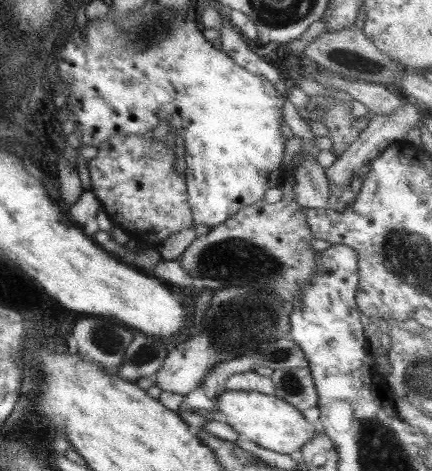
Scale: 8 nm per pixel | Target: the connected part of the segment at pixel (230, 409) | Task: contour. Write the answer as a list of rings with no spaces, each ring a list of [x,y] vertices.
[[[225,389],[217,395],[214,417],[229,424],[242,439],[247,439],[275,453],[289,455],[303,447],[316,431],[303,418],[299,410],[274,395],[263,395],[257,391],[229,391]]]

